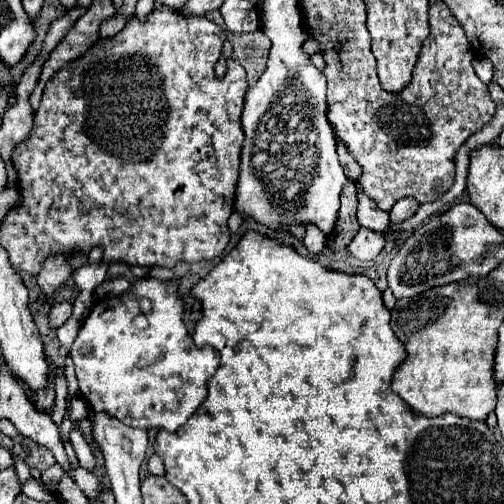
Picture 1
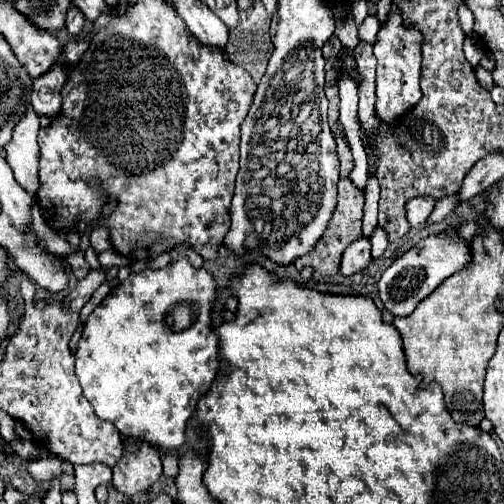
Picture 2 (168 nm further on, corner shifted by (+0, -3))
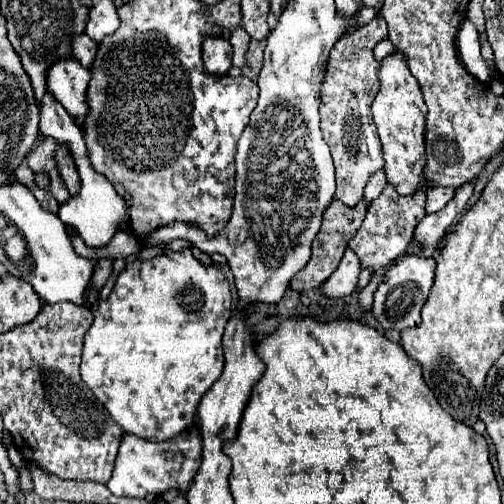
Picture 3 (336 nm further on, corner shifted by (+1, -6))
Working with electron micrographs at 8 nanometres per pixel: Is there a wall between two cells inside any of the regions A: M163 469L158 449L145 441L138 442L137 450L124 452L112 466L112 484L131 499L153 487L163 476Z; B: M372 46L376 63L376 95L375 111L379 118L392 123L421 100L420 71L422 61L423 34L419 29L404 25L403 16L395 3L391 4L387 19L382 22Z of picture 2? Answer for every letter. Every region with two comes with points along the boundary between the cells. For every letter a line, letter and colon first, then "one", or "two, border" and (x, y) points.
A: one
B: one

